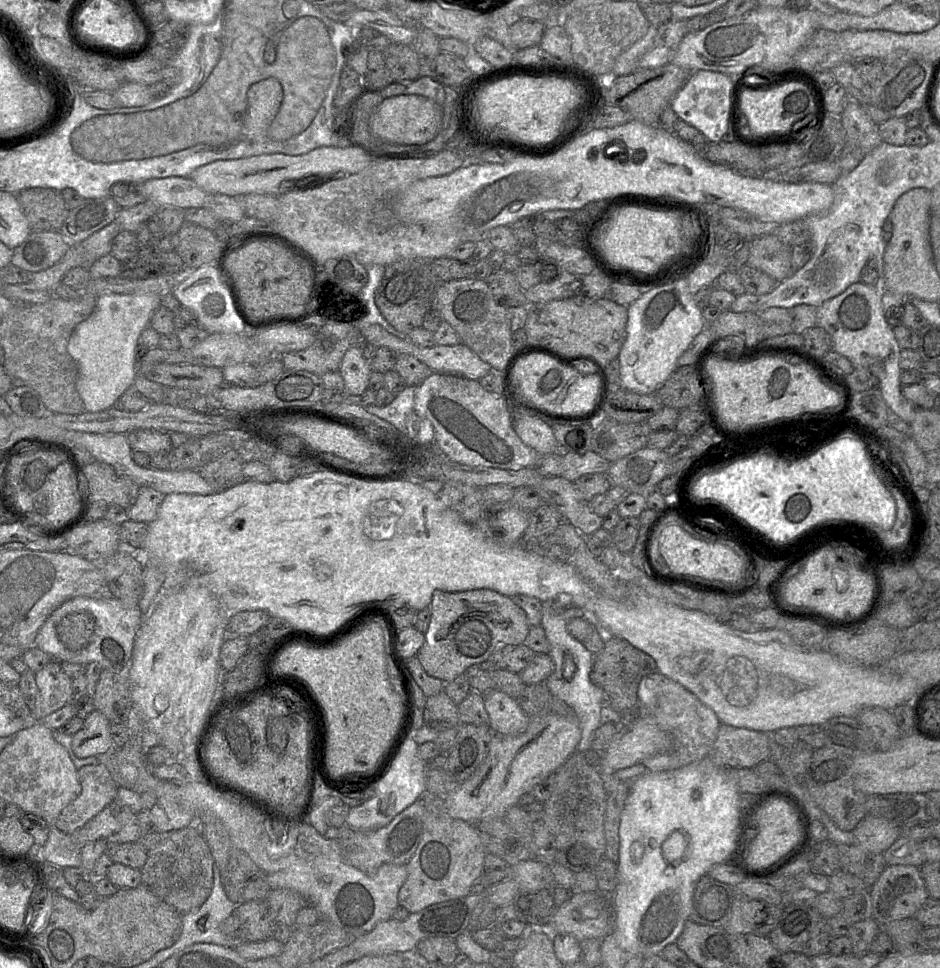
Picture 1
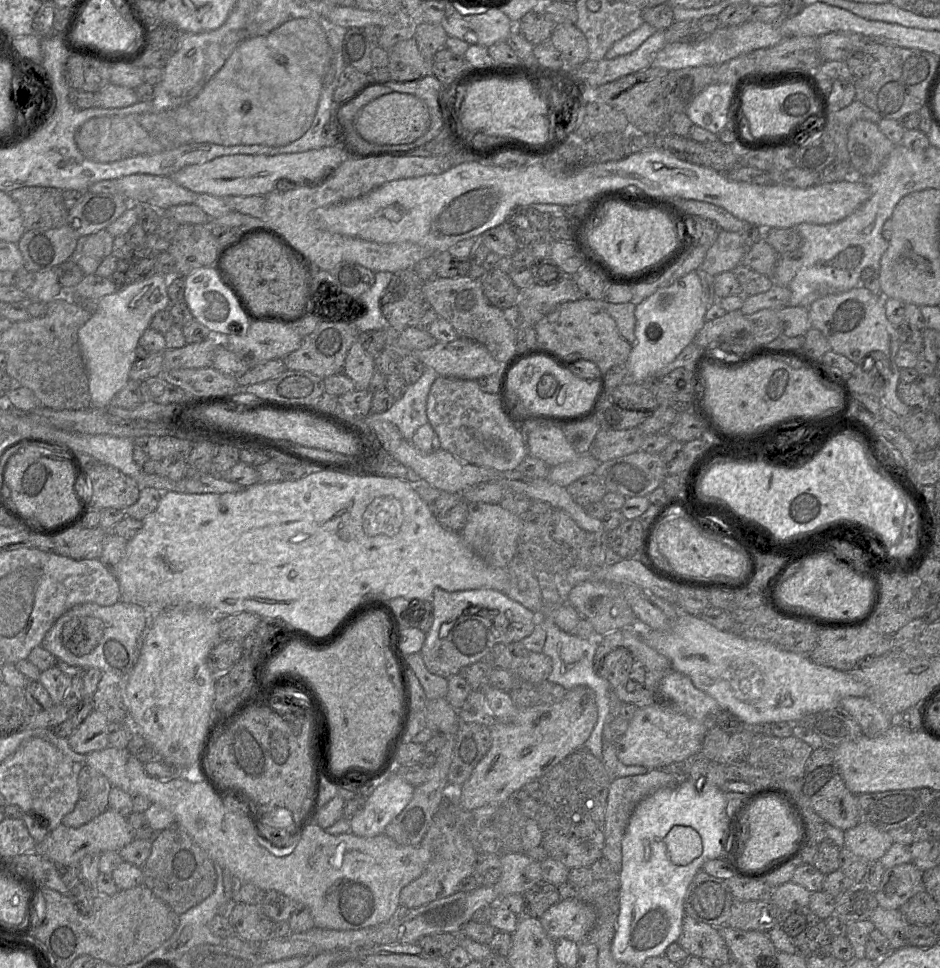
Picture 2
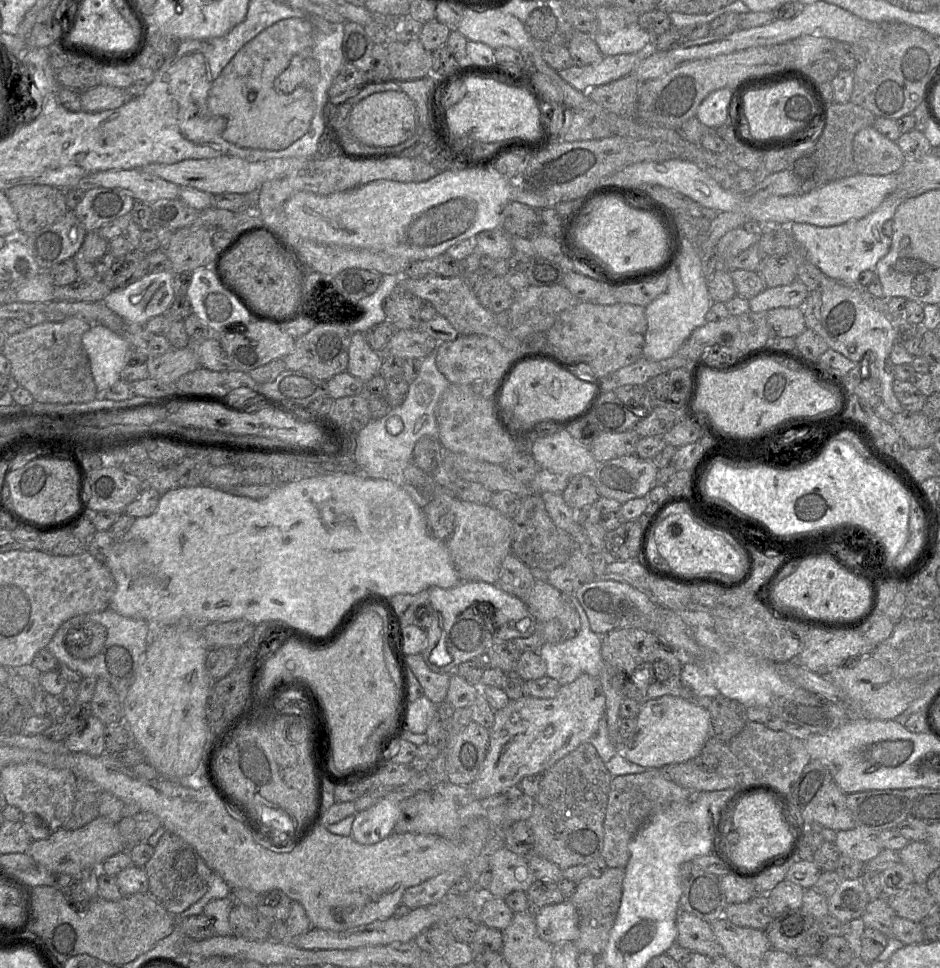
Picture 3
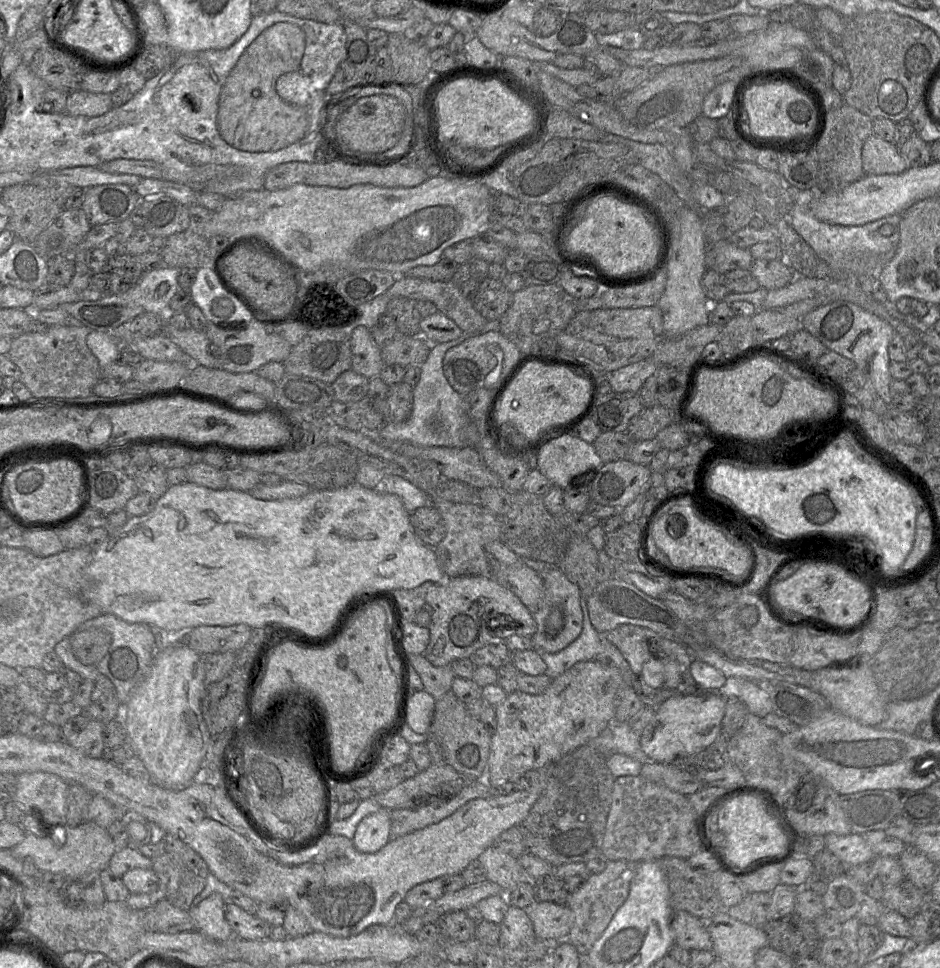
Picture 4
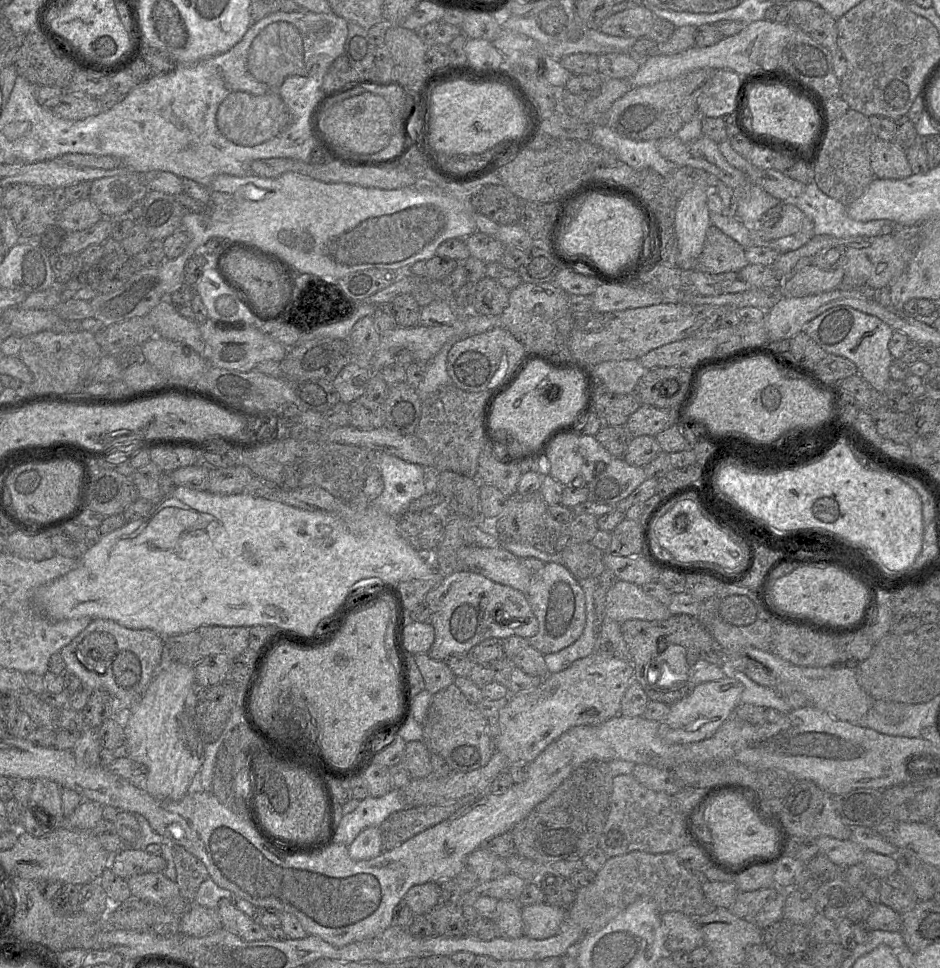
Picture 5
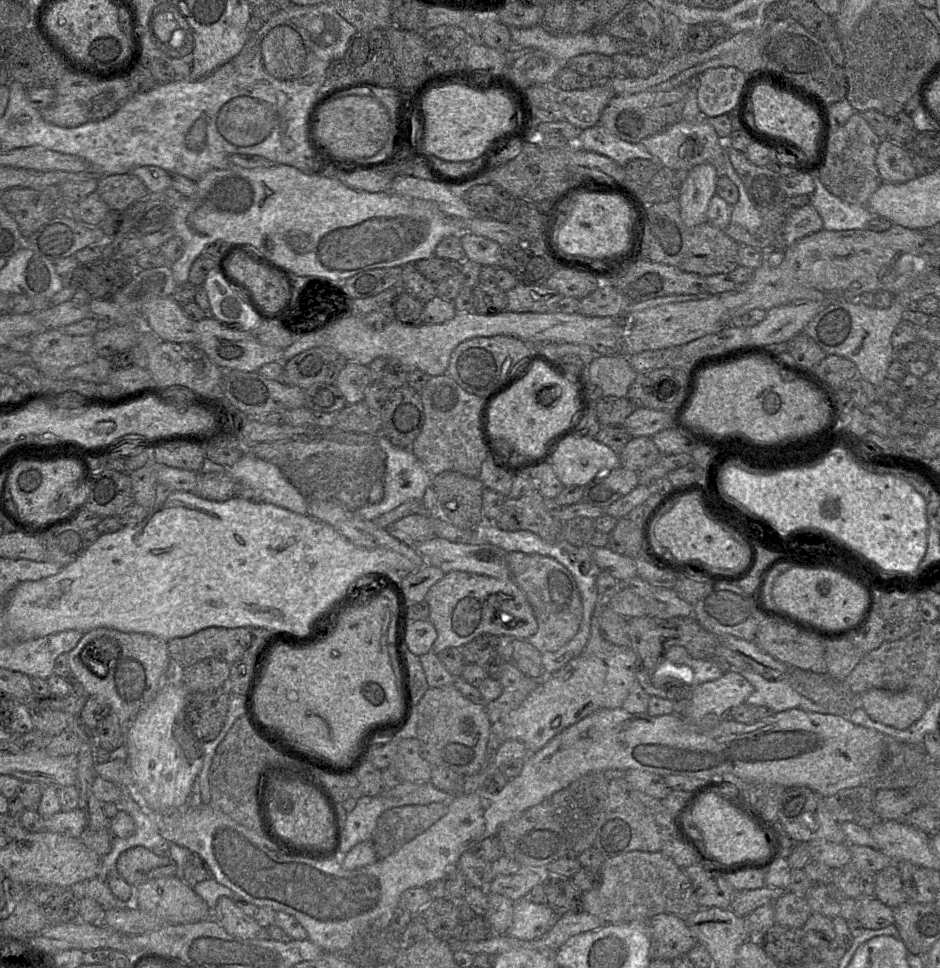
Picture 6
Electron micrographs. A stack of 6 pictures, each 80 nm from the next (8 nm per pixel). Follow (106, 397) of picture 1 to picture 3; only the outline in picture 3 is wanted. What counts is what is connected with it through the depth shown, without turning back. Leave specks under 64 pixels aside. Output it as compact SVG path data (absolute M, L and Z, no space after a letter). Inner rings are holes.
M172 271L148 273L123 289L110 291L103 301L129 326L143 327L152 317L167 313L174 299L173 274ZM91 326L81 337L98 392L105 392L118 380L128 364L129 341L105 326Z

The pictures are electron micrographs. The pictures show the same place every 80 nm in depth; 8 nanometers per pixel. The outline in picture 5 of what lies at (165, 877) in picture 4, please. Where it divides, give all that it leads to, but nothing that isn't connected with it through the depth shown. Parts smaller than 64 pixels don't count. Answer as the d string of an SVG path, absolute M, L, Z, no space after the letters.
M179 845L173 846L175 883L186 900L193 901L200 885L209 877L203 862Z

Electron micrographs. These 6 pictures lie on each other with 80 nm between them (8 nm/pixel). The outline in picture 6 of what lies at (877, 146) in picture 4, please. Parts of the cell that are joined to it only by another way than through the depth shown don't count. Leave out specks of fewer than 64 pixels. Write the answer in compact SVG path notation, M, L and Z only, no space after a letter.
M882 139L878 147L876 166L882 181L886 183L904 183L917 176L912 153L888 139Z

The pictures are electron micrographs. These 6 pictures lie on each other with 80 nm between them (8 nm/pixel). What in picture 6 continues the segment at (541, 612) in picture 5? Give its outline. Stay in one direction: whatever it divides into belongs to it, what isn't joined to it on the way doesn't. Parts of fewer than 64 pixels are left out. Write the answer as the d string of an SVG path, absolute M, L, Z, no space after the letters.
M530 556L529 567L512 577L525 594L538 623L537 632L527 641L543 654L558 650L576 635L582 620L583 608L576 581L564 565L550 556Z

